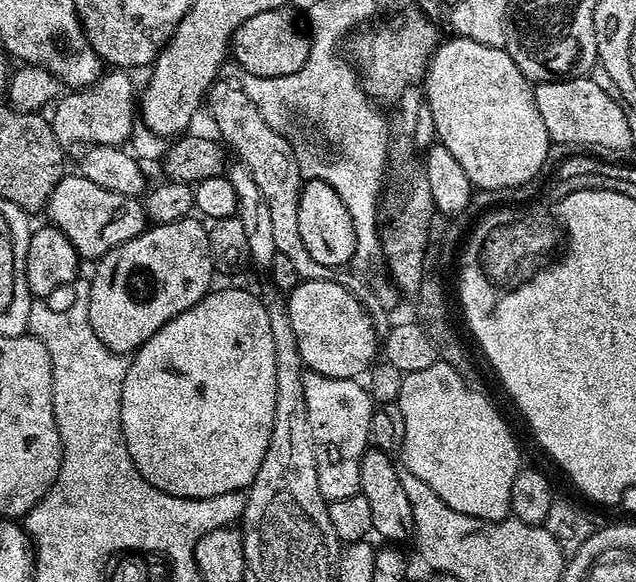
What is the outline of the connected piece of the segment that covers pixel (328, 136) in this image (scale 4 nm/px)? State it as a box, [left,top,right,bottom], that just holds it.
[251,24,399,312]

